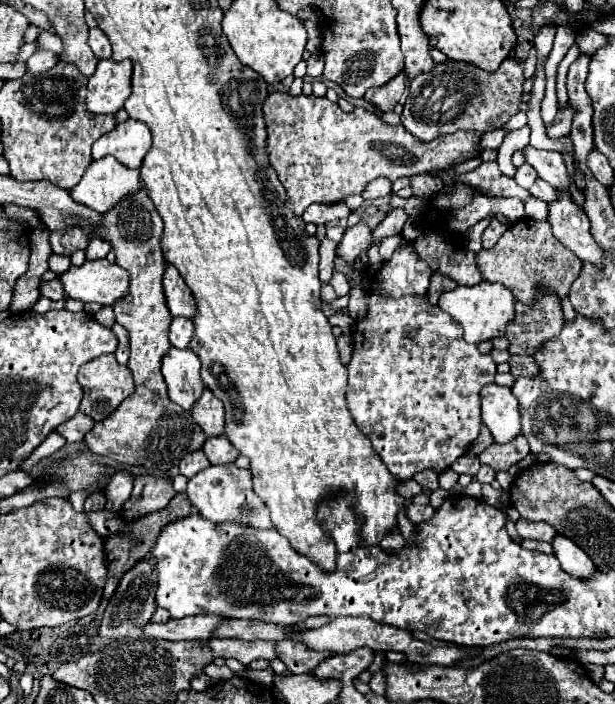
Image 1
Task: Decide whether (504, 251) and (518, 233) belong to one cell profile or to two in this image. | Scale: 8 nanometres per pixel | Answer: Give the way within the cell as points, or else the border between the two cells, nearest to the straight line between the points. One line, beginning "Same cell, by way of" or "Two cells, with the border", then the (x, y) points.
Same cell, by way of (512, 245)

